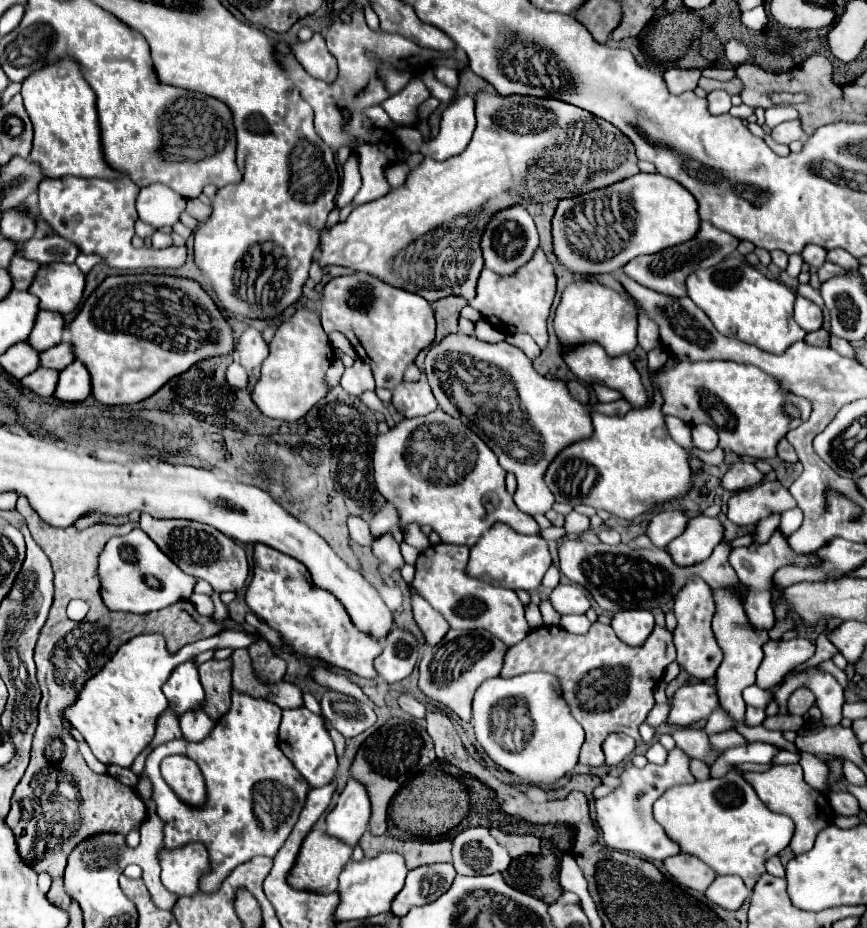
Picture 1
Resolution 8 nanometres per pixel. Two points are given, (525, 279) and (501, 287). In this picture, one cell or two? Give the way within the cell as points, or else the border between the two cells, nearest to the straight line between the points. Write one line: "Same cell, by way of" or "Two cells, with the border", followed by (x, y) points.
Same cell, by way of (513, 284)

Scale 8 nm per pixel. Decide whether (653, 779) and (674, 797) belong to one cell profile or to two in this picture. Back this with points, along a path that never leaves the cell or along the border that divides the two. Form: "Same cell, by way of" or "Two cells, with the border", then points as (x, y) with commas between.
Two cells, with the border (680, 853), (679, 844), (673, 842), (667, 836), (665, 830), (663, 830), (661, 824), (655, 820), (653, 804), (669, 788), (692, 784), (696, 781)

